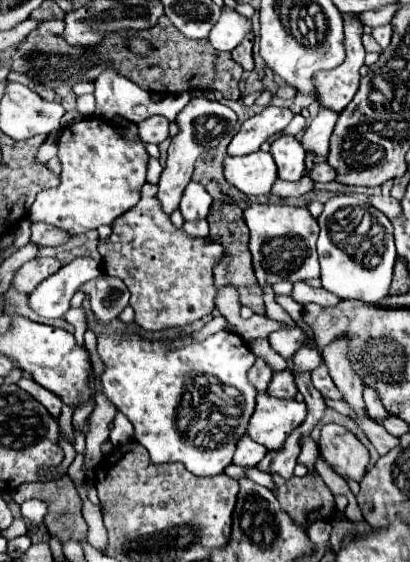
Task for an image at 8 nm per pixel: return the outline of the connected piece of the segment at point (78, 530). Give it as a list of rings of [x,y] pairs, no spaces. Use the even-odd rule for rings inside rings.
[[[70,476],[34,484],[22,484],[16,488],[16,502],[24,502],[28,498],[42,498],[48,502],[48,514],[44,518],[44,526],[50,534],[58,536],[62,542],[68,538],[82,540],[88,532],[88,526],[82,518],[82,500],[74,490],[74,482]]]

